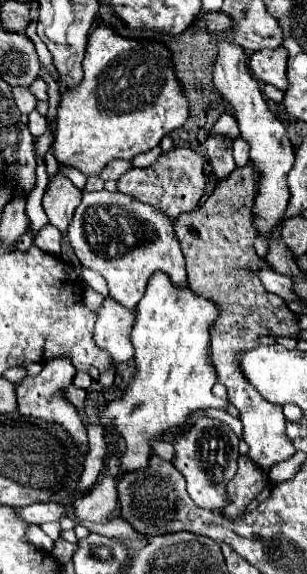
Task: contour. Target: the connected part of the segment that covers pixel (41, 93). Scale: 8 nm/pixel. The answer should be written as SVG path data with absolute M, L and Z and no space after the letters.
M38 77L38 79L30 85L30 91L32 91L32 95L34 95L38 101L46 101L46 99L48 99L48 85L46 85L46 81L44 81L42 77Z

